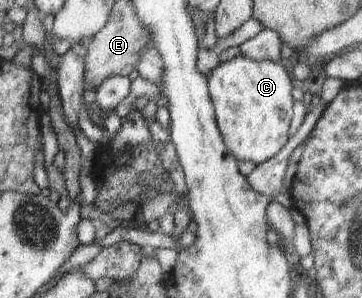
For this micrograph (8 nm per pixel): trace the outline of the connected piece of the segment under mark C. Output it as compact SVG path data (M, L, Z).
M239 55L220 63L207 84L219 132L236 161L259 166L282 150L289 140L295 101L292 80L279 63L252 61Z

